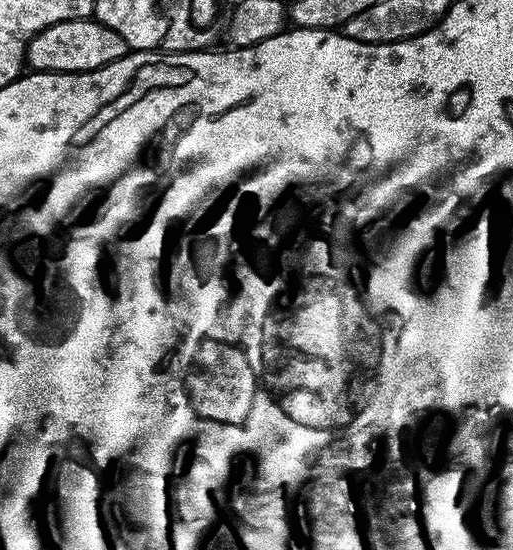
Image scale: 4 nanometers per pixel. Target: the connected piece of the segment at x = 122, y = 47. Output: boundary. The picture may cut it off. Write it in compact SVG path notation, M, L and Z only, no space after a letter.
M80 18L67 20L39 32L29 41L25 53L28 69L33 72L56 72L59 74L81 74L85 70L98 70L130 53L129 45L111 28L102 22Z

